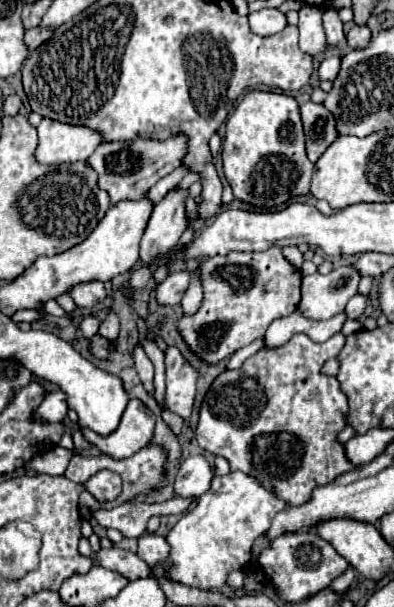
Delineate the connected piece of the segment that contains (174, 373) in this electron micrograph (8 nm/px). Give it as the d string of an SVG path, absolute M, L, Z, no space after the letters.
M168 347L164 351L166 361L166 407L180 415L182 419L190 417L196 395L196 379L198 373L176 347Z

